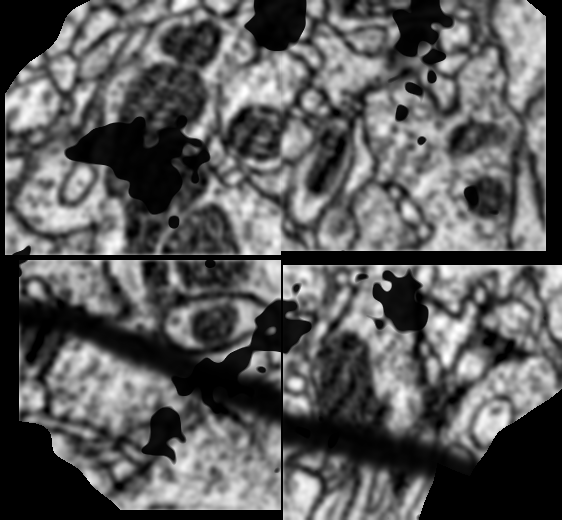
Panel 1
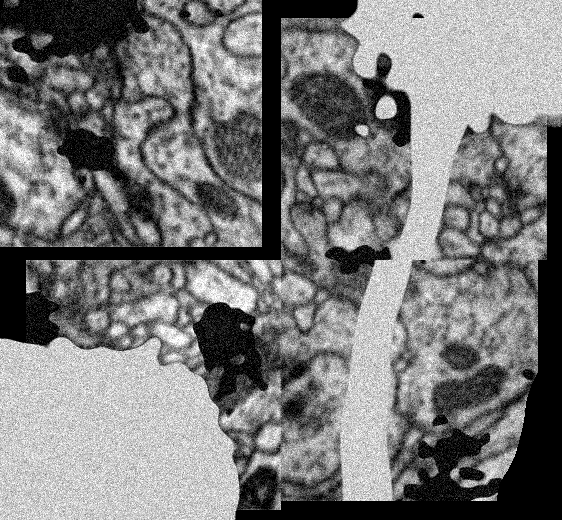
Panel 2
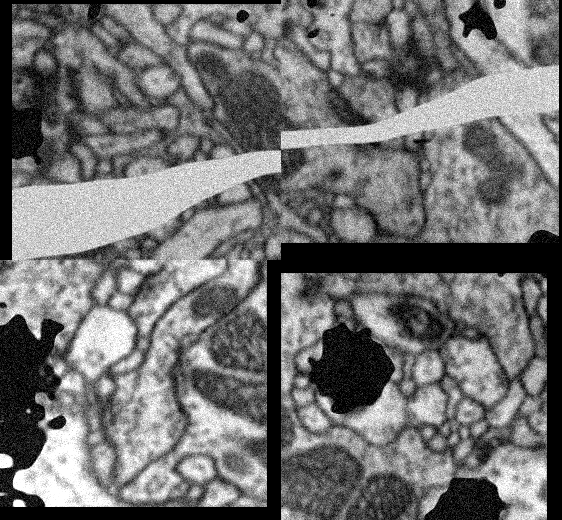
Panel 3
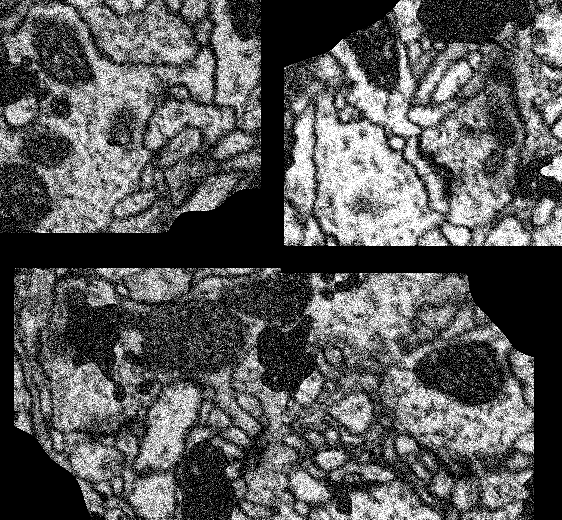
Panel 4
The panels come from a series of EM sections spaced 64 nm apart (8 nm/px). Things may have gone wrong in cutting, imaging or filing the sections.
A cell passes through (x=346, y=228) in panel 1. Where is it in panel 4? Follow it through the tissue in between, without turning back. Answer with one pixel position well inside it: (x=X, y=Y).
(x=510, y=235)

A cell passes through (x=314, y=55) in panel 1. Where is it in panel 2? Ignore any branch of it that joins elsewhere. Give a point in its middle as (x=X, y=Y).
(x=472, y=232)

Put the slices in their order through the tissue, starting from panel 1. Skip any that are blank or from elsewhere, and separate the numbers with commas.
1, 3, 2, 4

